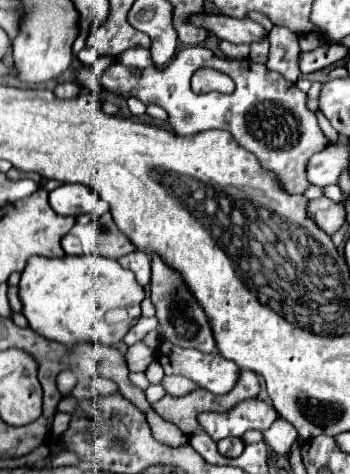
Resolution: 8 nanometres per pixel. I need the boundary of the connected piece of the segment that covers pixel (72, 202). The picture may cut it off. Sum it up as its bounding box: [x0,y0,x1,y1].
[49,185,109,219]

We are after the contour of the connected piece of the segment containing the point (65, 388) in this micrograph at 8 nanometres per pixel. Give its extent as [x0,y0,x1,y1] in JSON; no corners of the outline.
[57,371,77,397]

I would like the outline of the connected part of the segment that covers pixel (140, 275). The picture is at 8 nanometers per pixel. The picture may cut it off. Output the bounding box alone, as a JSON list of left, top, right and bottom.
[119,251,151,287]

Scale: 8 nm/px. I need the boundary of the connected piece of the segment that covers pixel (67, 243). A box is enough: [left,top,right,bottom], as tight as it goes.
[61,233,83,255]

